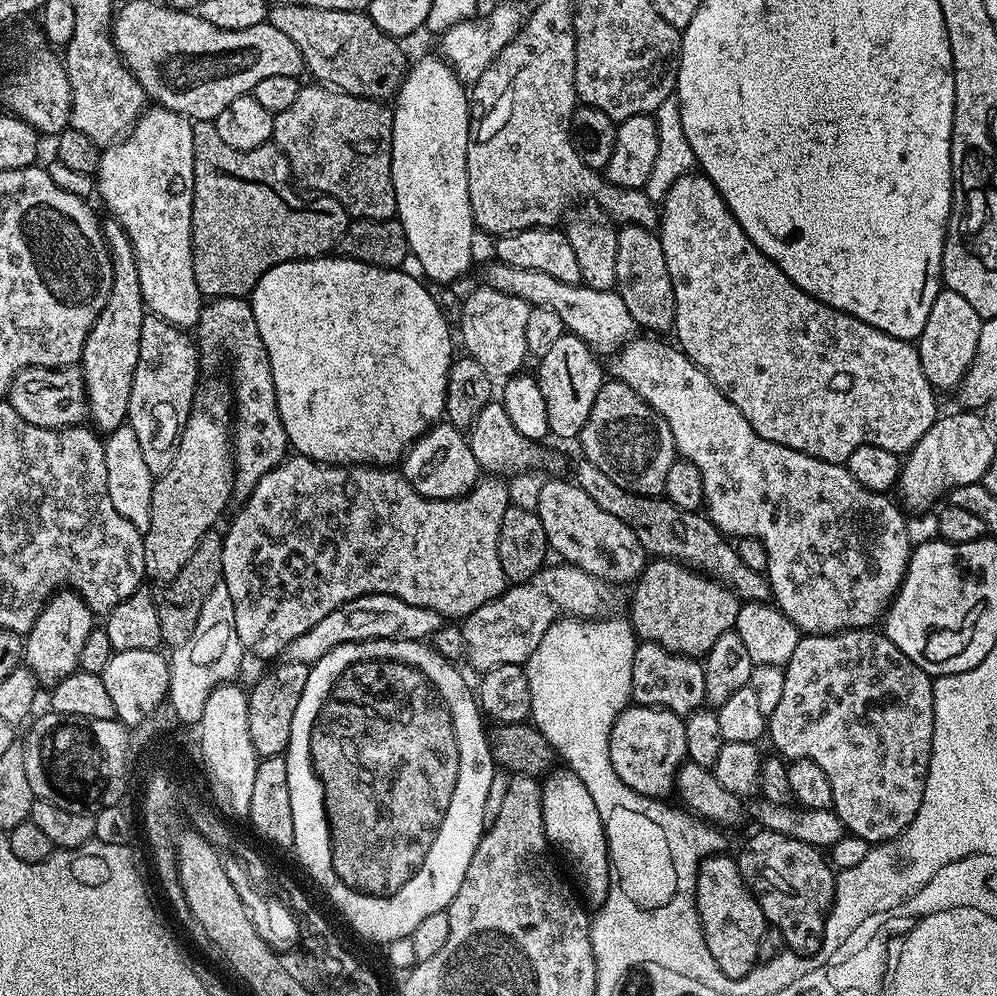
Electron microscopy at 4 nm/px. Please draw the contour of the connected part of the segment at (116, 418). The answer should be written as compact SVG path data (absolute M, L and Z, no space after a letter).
M103 221L104 241L112 259L112 285L106 306L98 314L84 343L78 367L84 374L84 389L88 395L90 424L97 433L107 434L128 419L130 390L134 370L138 366L138 350L142 338L142 322L146 315L142 286L138 282L138 262L130 238L118 221Z

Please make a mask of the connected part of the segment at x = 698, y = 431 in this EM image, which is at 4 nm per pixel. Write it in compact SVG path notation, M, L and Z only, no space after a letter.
M658 338L640 339L629 340L623 348L611 357L611 360L613 359L612 368L610 364L611 375L615 379L621 380L626 386L630 386L630 390L637 392L655 410L657 416L666 418L666 422L670 426L670 434L674 434L677 453L698 468L698 473L702 478L702 490L704 491L703 507L706 509L706 515L712 524L729 537L749 536L750 538L758 538L762 542L762 546L766 546L768 558L766 575L768 584L772 587L776 607L783 610L786 618L790 618L790 622L794 622L794 626L798 626L801 633L809 636L828 636L832 632L846 632L849 628L872 628L875 625L875 620L877 623L883 617L888 610L888 605L895 598L896 592L900 589L900 583L904 581L904 575L908 569L908 560L912 556L914 545L907 538L907 519L901 505L896 502L891 504L885 493L871 492L866 490L866 486L854 482L854 478L848 473L844 464L831 464L825 460L814 458L810 454L790 450L790 446L782 446L778 442L770 442L766 438L762 438L754 430L754 426L743 417L738 406L734 406L734 402L727 400L724 393L716 389L714 382L707 374L685 352L681 352L679 347L673 346L671 343L669 343L670 345L662 344L658 341L661 339Z

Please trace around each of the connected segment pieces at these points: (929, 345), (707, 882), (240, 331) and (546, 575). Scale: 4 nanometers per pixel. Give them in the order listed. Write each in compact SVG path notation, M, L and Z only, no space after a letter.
M941 287L934 298L934 306L930 306L930 318L926 318L926 326L918 341L922 370L933 389L959 389L961 380L974 362L981 323L979 314L970 307L966 298L962 298L962 294L954 294L954 290Z
M731 855L705 856L701 862L696 875L696 909L702 926L702 934L706 938L706 946L714 962L718 962L718 970L722 970L722 974L735 980L750 974L750 970L757 965L758 942L761 941L766 921L762 914L762 906L758 906L754 894L746 886L735 859Z
M220 296L209 299L200 311L200 320L194 329L198 356L205 369L212 368L224 355L232 363L230 387L234 393L234 475L232 495L243 502L258 486L258 482L274 466L289 455L288 435L278 414L278 398L274 390L274 378L270 370L270 358L266 346L262 346L262 334L258 334L258 322L254 322L254 310L247 299Z
M565 562L549 563L540 569L534 578L530 578L525 584L513 584L505 587L504 592L498 598L486 602L486 606L478 606L469 616L463 617L462 627L466 634L466 646L468 647L467 663L472 663L474 667L480 668L481 673L489 672L494 666L503 664L525 665L538 650L538 642L550 630L550 626L557 618L596 618L601 615L604 608L605 585L601 581L592 577L572 564Z

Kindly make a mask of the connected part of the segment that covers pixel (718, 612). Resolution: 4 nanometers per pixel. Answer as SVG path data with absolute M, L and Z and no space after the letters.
M656 558L648 562L632 589L634 590L630 623L637 637L641 641L649 640L660 644L671 652L697 658L707 656L710 646L714 646L714 642L719 636L735 629L738 610L742 603L725 584L719 584L712 577L688 568L685 564L679 564L676 560L663 558Z

